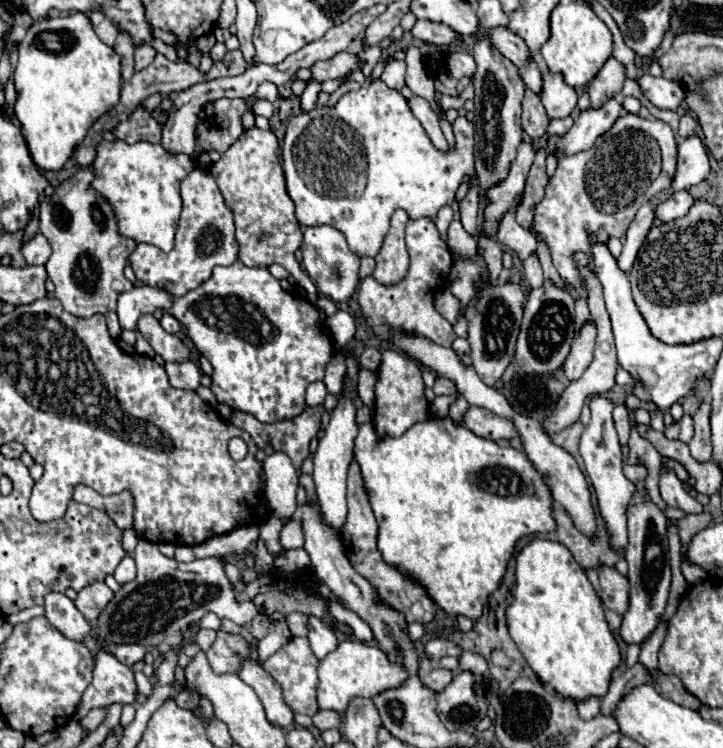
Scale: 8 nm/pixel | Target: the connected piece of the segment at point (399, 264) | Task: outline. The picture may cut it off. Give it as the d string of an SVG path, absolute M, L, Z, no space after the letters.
M398 209L392 215L392 225L388 231L388 237L376 255L376 269L372 277L382 285L398 285L404 281L408 273L408 251L404 243L404 227L406 227L408 215Z

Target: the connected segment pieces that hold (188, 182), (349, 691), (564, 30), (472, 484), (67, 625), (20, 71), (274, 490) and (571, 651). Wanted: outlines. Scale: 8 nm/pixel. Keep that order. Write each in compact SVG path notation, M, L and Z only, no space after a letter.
M196 167L190 175L182 179L180 195L182 195L182 215L172 251L164 253L162 249L140 243L136 251L130 255L136 279L150 287L168 289L172 295L178 297L208 281L216 265L232 265L236 261L236 239L232 237L234 229L232 213L228 213L224 197L220 197L220 191L216 189L216 181L210 175L210 171L204 167Z
M342 641L336 653L330 653L318 667L318 707L344 711L352 697L376 697L386 689L398 689L408 679L404 665L398 665L388 659L388 655L374 643L362 641Z
M580 1L560 3L552 11L550 29L552 29L552 35L540 49L544 61L548 63L548 69L552 73L562 73L564 81L570 87L586 87L612 55L610 29L596 13L592 13L592 9L586 3L580 3Z
M442 417L442 419L432 419L430 423L416 423L412 425L402 437L392 439L392 437L384 437L380 441L380 437L374 431L372 423L362 423L360 425L360 433L356 437L356 447L354 447L354 455L356 461L360 463L362 469L362 477L364 477L364 485L368 489L370 495L370 503L372 503L372 511L376 515L376 521L380 525L380 533L378 533L378 549L384 557L386 563L396 565L400 571L404 571L406 575L418 579L420 585L426 587L428 595L436 601L436 605L440 609L444 609L450 615L466 615L472 621L476 621L484 609L484 603L488 601L488 597L500 587L504 573L508 569L508 561L514 553L516 543L526 537L526 535L534 535L534 533L550 533L556 529L556 521L552 517L552 493L550 487L546 483L546 479L536 471L536 467L532 465L532 461L524 455L524 451L518 451L514 447L500 447L498 443L478 437L474 435L470 429L456 425L450 421L450 417Z
M48 593L46 595L46 619L68 639L72 641L84 641L84 637L90 633L90 623L84 619L84 615L76 609L74 601L68 599L64 593Z
M84 13L44 19L36 21L28 29L26 39L18 47L18 65L14 69L14 83L16 83L14 113L20 121L22 135L30 149L32 161L36 163L36 167L44 171L60 171L66 165L66 161L74 155L76 145L84 141L94 121L98 121L118 103L122 85L120 57L112 47L104 45L98 39L90 19Z
M274 451L264 459L266 473L266 501L272 515L282 519L284 523L296 511L296 489L298 489L298 473L292 465L292 459Z
M534 539L520 551L516 561L516 587L512 589L512 605L508 607L508 629L520 653L524 653L524 659L538 679L552 685L560 695L574 701L584 701L588 697L602 699L608 693L612 673L622 663L622 657L606 623L602 601L586 573L580 569L580 565L576 565L572 553L568 553L568 549L556 541Z

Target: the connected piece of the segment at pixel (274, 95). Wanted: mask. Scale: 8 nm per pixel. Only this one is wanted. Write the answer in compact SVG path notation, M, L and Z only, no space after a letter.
M264 82L260 87L258 87L258 91L256 91L256 97L254 99L268 99L270 103L273 103L278 98L278 89L276 89L276 85L270 82Z

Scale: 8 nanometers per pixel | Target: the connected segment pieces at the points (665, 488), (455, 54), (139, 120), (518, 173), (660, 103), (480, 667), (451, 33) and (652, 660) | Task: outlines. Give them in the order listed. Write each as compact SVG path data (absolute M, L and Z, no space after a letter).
M662 467L662 471L664 473L660 475L660 495L668 503L668 507L678 507L686 513L702 513L702 505L684 491L682 481L676 477L676 473L672 473L672 469L668 467Z
M450 49L446 55L446 67L456 79L460 79L464 75L472 77L476 71L476 63L474 63L472 55L466 51L454 51L454 49Z
M140 107L138 111L134 111L128 121L122 121L114 131L112 131L118 139L126 141L128 145L138 143L138 141L148 141L148 143L160 143L160 133L162 127L152 119L152 115L148 111L144 111L144 107Z
M522 141L520 149L518 149L518 157L512 163L512 169L508 173L508 179L504 179L500 185L488 189L486 197L488 197L488 205L484 211L484 233L492 235L498 231L498 223L502 219L502 215L512 207L512 201L518 193L524 191L524 183L526 183L526 175L530 171L530 165L534 161L534 149L530 143Z
M650 73L642 75L638 79L638 85L642 89L642 95L656 105L658 109L670 109L676 111L676 107L684 101L684 91L678 83L668 81L664 77L652 77Z
M464 651L460 657L460 669L472 671L472 673L486 673L488 671L488 661L472 651Z
M420 19L414 29L412 29L412 35L416 39L422 39L430 45L436 45L436 47L452 47L452 45L460 45L460 39L458 39L458 33L444 25L444 23L432 23L432 21L424 21Z
M662 623L654 635L650 635L644 645L642 645L642 653L638 657L638 663L644 665L644 669L650 673L650 675L656 675L658 673L658 649L664 641L664 629L666 629L666 623Z

